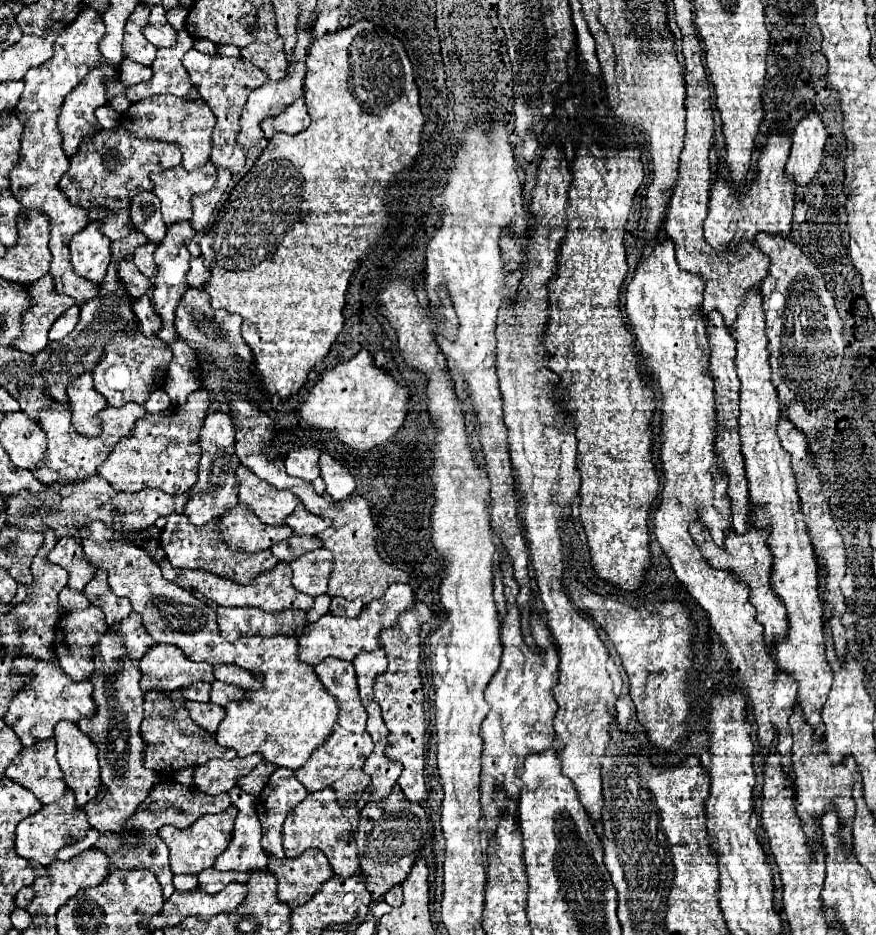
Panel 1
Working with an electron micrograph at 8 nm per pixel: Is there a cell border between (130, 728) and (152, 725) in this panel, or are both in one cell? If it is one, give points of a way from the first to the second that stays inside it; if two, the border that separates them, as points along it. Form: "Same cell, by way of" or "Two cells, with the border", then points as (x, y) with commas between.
Two cells, with the border (145, 692), (143, 721), (140, 727), (142, 739), (146, 744), (146, 748), (142, 751), (143, 764), (144, 767), (159, 772), (163, 778)

